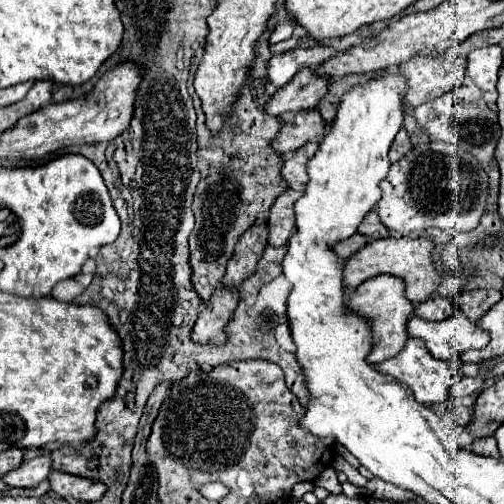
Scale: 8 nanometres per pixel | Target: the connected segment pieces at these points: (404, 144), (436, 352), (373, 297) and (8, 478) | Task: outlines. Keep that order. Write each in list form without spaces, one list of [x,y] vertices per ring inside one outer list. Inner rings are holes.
[[[401,129],[399,133],[397,133],[397,137],[395,137],[395,141],[391,143],[391,149],[389,149],[389,159],[391,159],[391,163],[395,163],[395,161],[399,161],[407,151],[411,151],[411,139],[409,139],[409,133],[405,131],[405,129]]]
[[[461,311],[443,321],[423,321],[413,317],[409,321],[409,335],[421,337],[435,359],[449,361],[467,349],[481,349],[489,343],[489,333],[469,321]]]
[[[377,275],[375,279],[363,281],[359,287],[355,287],[347,299],[347,305],[357,311],[359,315],[365,315],[373,321],[373,351],[369,353],[367,361],[377,365],[385,359],[395,357],[407,343],[407,321],[413,315],[413,305],[405,297],[405,283],[403,279],[395,275]]]
[[[35,457],[31,461],[21,463],[21,467],[13,469],[11,473],[3,475],[1,479],[9,485],[9,487],[35,487],[39,485],[43,479],[47,479],[51,471],[51,459],[49,457]]]

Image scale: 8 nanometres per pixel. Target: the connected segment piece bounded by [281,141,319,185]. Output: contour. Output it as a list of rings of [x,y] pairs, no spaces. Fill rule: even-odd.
[[[317,141],[307,143],[305,147],[301,147],[293,157],[285,159],[281,175],[283,179],[291,185],[291,183],[307,183],[307,159],[311,159],[311,155],[315,155],[315,151],[319,149]]]

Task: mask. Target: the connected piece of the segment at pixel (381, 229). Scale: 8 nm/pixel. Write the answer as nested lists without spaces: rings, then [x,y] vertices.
[[[369,211],[363,219],[363,223],[359,225],[359,233],[371,237],[371,239],[381,239],[381,237],[389,237],[389,229],[381,223],[377,211]]]

